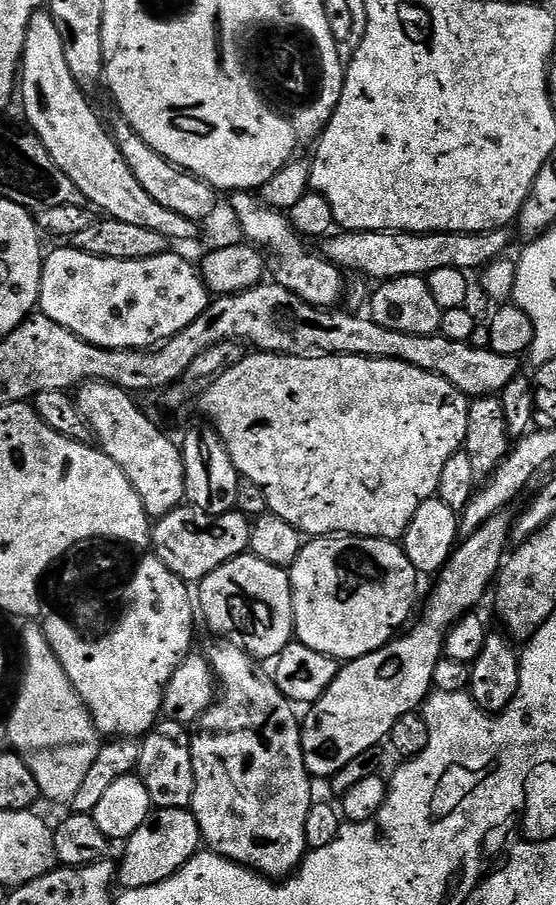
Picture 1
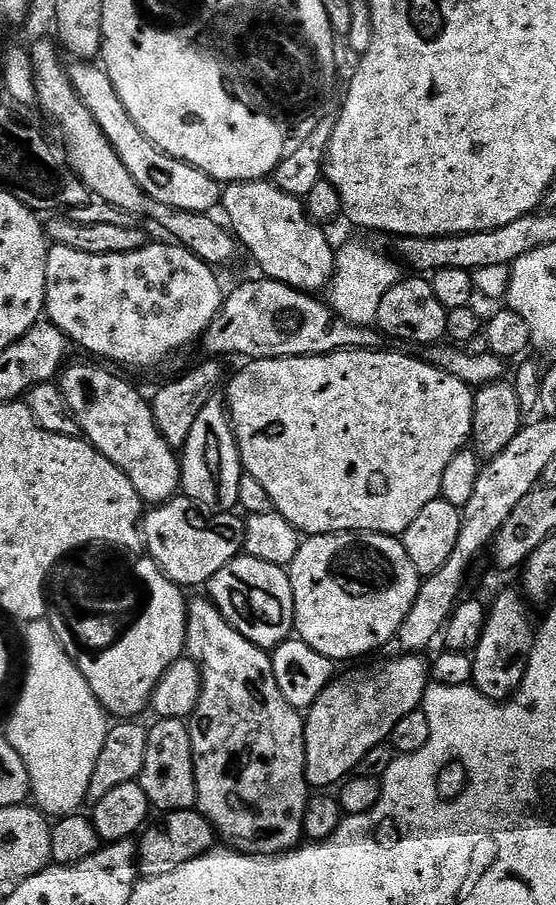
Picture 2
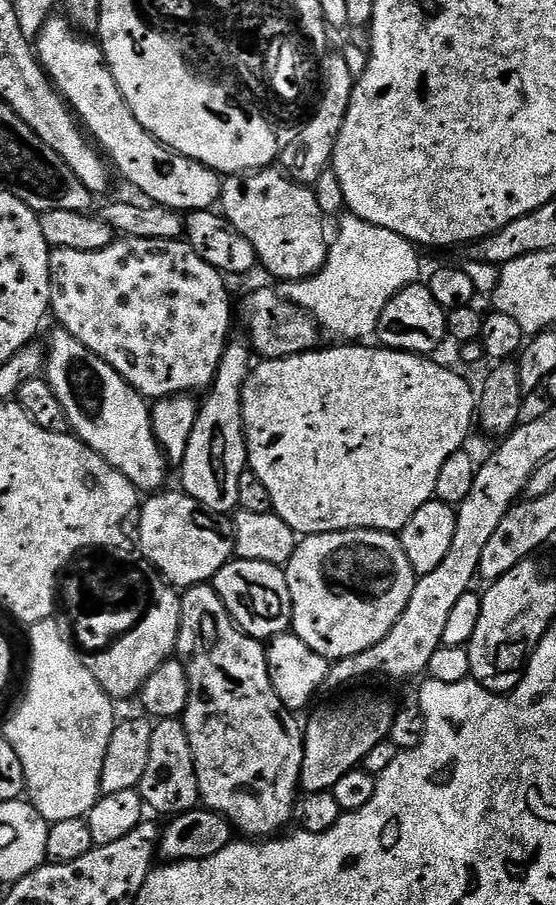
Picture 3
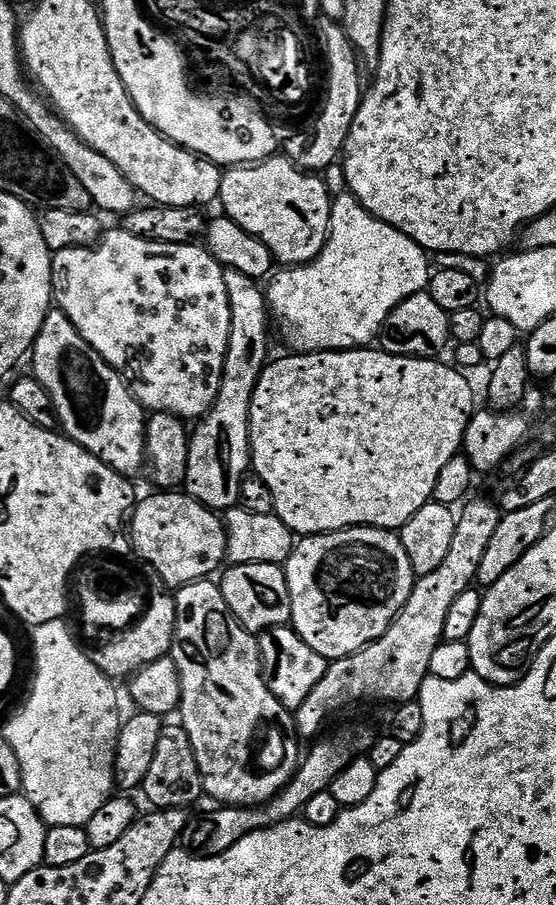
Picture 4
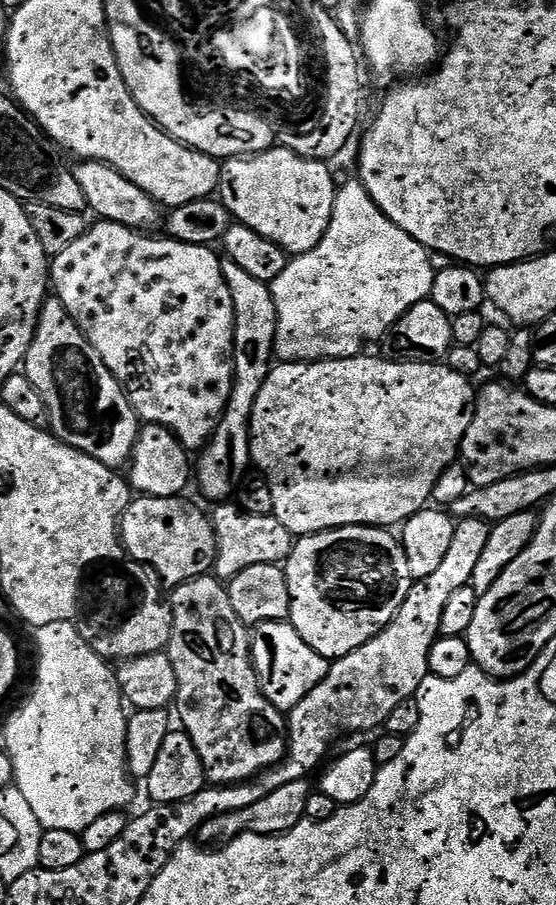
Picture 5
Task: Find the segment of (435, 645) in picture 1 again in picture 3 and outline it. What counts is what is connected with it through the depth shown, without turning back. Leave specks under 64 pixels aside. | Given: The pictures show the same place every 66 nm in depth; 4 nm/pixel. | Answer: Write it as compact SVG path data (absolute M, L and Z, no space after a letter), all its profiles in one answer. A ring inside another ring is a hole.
M376 700L364 708L364 716L355 716L344 708L320 708L308 724L303 725L304 757L300 771L300 786L305 793L326 792L342 778L342 774L363 765L366 754L378 746L378 742L388 739L392 725L394 708L384 700Z

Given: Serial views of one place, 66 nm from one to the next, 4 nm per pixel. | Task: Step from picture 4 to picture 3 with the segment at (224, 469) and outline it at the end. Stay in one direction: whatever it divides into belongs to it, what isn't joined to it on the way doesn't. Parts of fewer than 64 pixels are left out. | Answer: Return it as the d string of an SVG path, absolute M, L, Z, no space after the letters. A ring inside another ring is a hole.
M229 343L225 347L212 387L207 389L205 400L200 404L200 413L194 422L194 434L190 434L190 446L186 446L186 458L178 465L182 491L198 501L213 514L235 513L238 508L238 478L246 470L248 450L244 446L244 419L242 418L242 390L249 372L254 367L254 356L247 343Z

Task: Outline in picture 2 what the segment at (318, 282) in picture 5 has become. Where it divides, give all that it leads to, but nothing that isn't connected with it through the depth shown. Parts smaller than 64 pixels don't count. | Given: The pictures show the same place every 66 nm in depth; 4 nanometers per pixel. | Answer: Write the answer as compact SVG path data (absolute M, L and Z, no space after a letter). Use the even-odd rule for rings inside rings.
M344 244L341 248L339 245L336 252L336 269L332 271L332 278L326 289L328 307L333 308L346 322L371 325L376 319L376 310L382 294L402 278L402 272L396 269L397 261L392 260L379 256L368 244Z

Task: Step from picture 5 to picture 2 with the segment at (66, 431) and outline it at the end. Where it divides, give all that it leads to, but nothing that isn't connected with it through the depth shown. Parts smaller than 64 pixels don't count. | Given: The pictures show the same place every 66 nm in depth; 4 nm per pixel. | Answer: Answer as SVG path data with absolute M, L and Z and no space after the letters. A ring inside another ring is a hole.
M99 363L71 364L61 371L58 383L80 424L83 439L124 471L145 505L155 506L173 499L181 491L180 461L154 422L151 403L140 397L134 385L99 368L104 367Z

